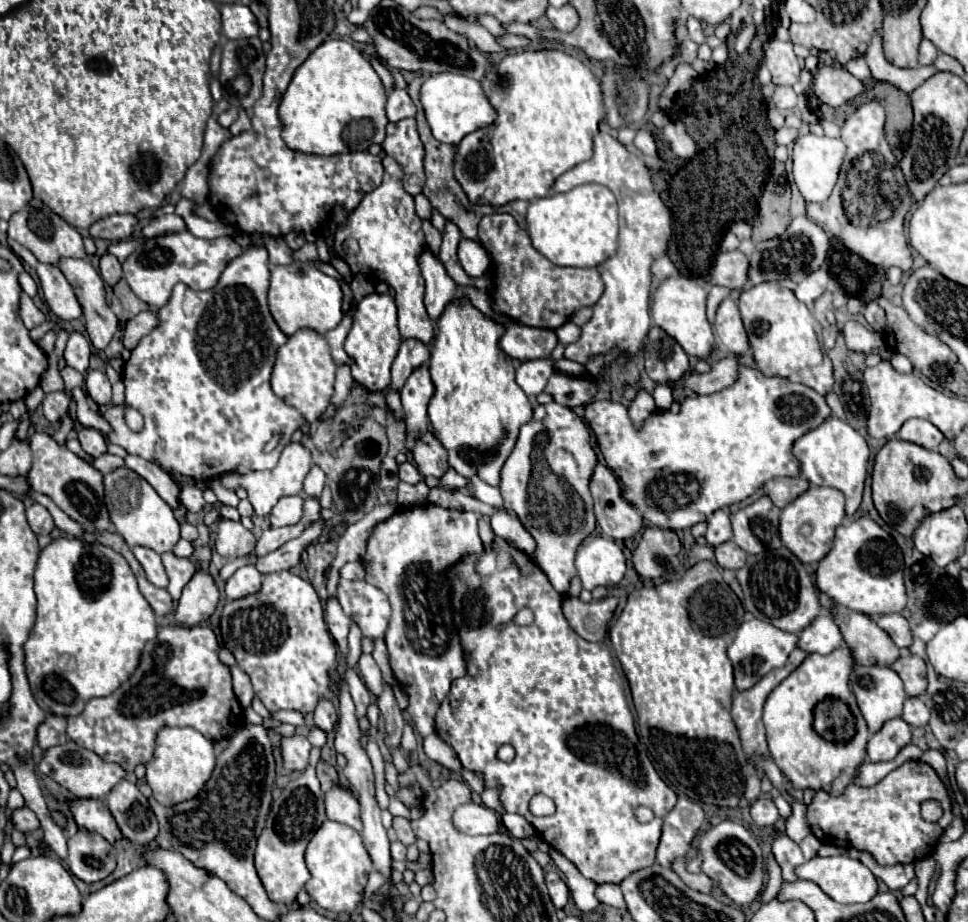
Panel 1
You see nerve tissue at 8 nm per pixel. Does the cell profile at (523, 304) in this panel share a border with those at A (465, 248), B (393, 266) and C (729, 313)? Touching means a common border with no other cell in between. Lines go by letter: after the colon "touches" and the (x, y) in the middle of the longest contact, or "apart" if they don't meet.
A: touches (487, 253)
B: apart
C: apart

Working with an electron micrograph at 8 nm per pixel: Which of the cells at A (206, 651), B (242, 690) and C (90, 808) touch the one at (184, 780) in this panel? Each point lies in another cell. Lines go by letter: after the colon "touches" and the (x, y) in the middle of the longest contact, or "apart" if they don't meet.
A: touches (179, 726)
B: apart
C: apart

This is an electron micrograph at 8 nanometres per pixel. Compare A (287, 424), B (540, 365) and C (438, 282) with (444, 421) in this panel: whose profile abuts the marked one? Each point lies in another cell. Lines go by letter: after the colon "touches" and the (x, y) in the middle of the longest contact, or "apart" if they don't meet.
A: apart
B: touches (520, 387)
C: touches (446, 307)

